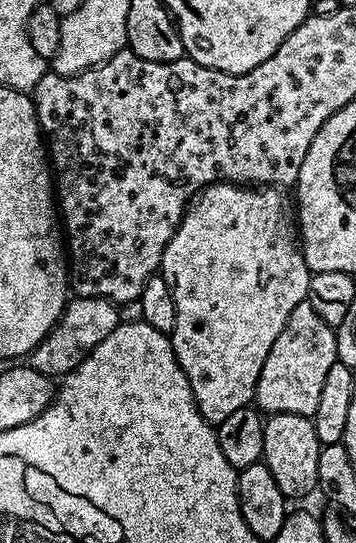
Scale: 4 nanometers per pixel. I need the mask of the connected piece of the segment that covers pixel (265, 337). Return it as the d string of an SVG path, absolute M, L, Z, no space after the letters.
M238 183L208 185L190 202L187 212L183 214L182 223L175 229L174 235L169 239L163 252L161 276L171 284L173 299L177 303L177 323L175 330L169 335L171 346L181 371L185 371L185 375L189 379L189 387L193 391L193 399L197 403L201 415L215 427L218 427L225 419L229 419L229 415L233 415L233 411L241 411L241 407L254 402L257 379L261 379L261 367L265 367L265 359L269 355L269 351L273 351L273 343L277 343L277 335L281 335L281 327L285 327L289 315L293 315L293 307L297 307L297 303L307 299L312 272L303 258L296 210L293 208L292 202L291 205L287 202L287 197L283 193L286 192L275 187L248 187Z

